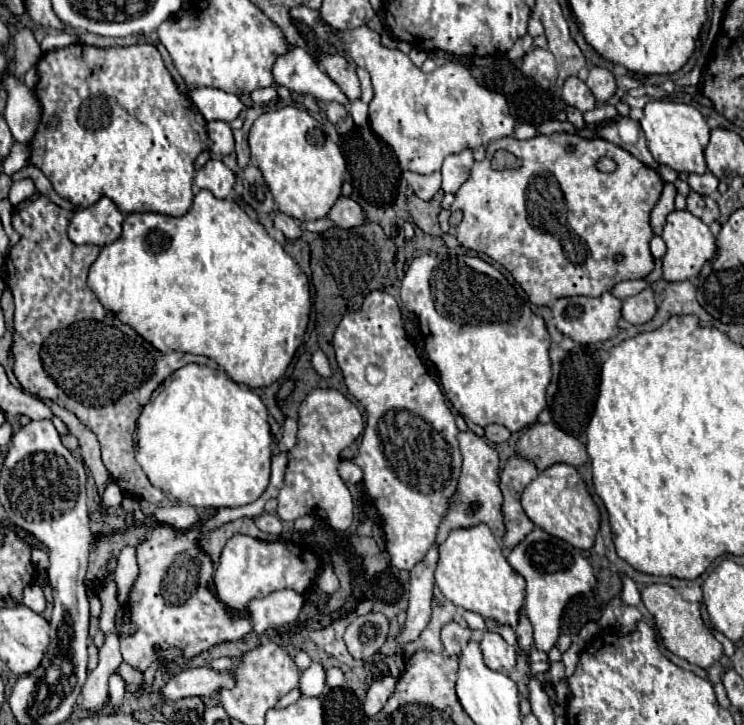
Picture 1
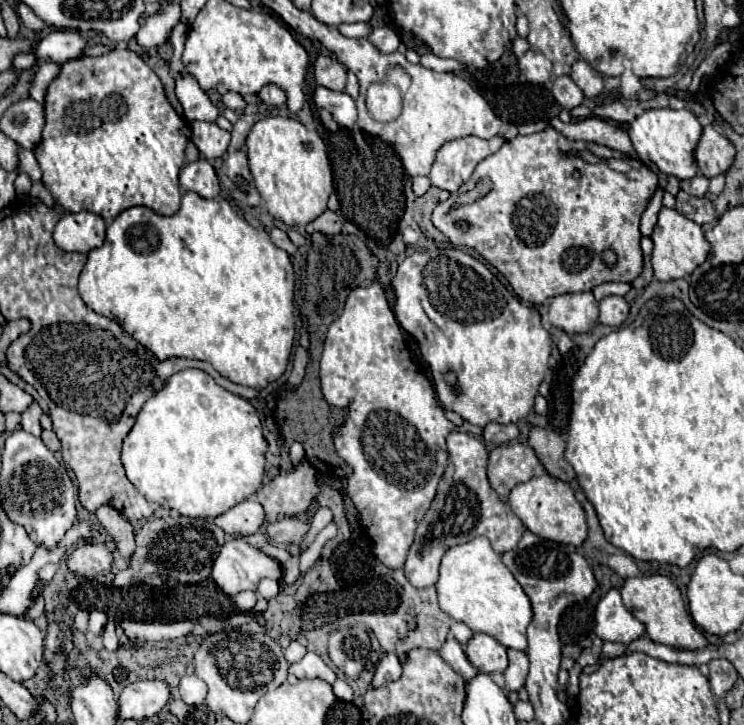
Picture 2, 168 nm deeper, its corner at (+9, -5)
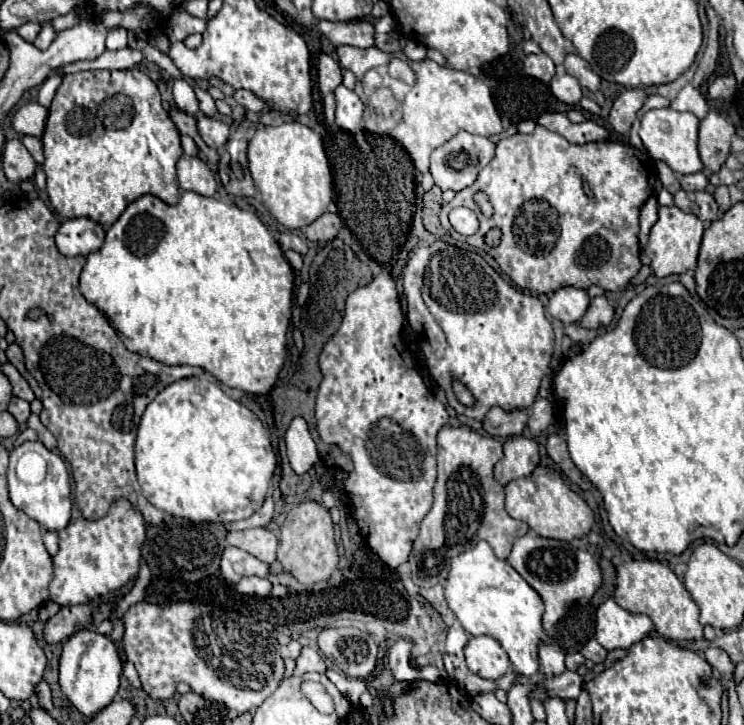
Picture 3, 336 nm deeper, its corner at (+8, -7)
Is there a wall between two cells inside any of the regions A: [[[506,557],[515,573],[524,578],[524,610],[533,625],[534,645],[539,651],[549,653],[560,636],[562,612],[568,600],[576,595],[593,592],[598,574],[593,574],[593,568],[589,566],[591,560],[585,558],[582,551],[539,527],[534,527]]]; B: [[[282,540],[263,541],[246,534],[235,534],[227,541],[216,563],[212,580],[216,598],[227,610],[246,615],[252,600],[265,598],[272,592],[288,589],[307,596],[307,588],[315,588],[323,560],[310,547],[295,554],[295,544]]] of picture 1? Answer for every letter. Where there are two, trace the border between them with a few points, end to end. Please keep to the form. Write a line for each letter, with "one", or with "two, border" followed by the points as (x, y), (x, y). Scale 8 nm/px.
A: one
B: one

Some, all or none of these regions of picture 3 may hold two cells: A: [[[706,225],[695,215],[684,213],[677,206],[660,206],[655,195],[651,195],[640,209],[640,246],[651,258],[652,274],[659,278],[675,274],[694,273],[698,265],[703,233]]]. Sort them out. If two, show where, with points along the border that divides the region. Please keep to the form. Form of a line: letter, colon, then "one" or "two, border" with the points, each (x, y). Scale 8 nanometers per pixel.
A: two, border (660, 206), (657, 209), (656, 220), (648, 232), (645, 247)

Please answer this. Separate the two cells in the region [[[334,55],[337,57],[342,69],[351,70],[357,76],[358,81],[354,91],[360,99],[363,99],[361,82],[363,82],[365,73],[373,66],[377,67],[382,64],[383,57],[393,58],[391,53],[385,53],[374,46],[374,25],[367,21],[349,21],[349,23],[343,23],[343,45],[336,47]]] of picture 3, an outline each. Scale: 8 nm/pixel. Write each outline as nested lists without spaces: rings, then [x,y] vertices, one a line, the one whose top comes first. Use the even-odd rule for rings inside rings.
[[[367,21],[343,23],[343,45],[360,49],[374,46],[374,25]]]
[[[339,45],[336,47],[335,57],[337,57],[338,63],[344,70],[351,70],[355,73],[358,81],[356,82],[355,94],[363,99],[363,91],[361,91],[361,82],[365,73],[369,71],[373,66],[377,67],[383,63],[383,57],[393,58],[391,53],[385,53],[377,47],[372,46],[366,49],[360,49],[359,47],[352,47],[351,45]]]

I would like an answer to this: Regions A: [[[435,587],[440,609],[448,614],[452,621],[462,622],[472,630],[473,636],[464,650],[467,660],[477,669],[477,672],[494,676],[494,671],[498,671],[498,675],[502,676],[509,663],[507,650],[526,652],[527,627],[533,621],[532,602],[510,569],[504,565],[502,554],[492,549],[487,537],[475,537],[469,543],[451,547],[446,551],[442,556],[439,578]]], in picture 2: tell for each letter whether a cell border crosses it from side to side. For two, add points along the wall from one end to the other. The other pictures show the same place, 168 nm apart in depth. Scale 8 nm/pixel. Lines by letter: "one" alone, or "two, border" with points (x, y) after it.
A: two, border (473, 634), (475, 632), (491, 634), (506, 650)

